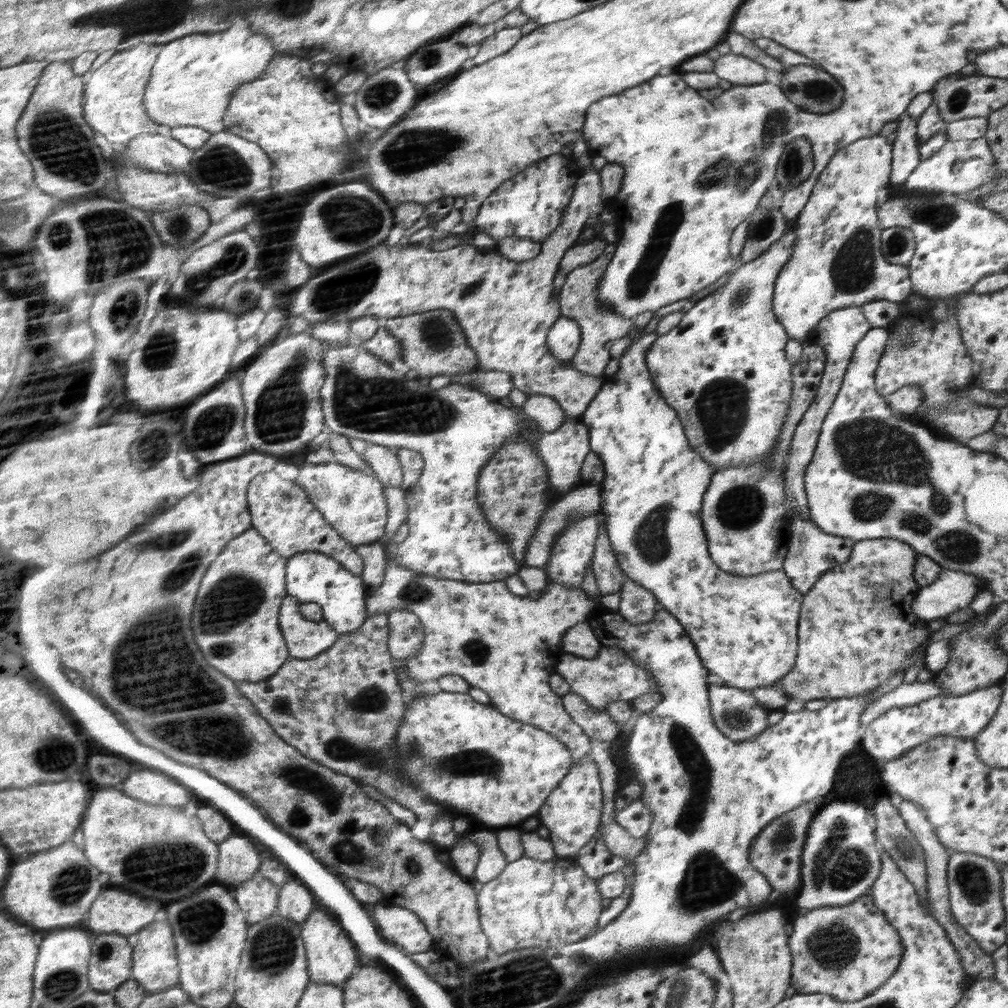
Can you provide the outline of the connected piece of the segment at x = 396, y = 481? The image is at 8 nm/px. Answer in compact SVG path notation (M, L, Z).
M372 443L364 449L361 456L364 458L364 462L370 466L370 472L375 474L382 484L391 488L400 488L403 474L396 448Z

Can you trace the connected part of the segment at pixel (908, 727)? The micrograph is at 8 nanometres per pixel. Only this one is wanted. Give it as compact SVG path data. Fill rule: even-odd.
M999 683L960 696L936 696L914 706L892 708L866 725L868 730L864 733L862 746L881 763L895 760L936 735L974 738L994 718L1001 703L1001 694L1002 687Z

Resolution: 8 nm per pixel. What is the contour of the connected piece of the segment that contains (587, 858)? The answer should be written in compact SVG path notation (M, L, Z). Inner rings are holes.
M601 823L599 832L596 832L591 842L574 856L584 869L584 873L594 881L622 870L627 864L624 858L613 856L611 852L608 852L606 842L602 838L602 827L604 826Z

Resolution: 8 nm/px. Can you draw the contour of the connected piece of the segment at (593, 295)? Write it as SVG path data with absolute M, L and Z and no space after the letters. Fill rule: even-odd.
M607 243L603 253L595 260L589 264L580 265L569 272L566 275L568 280L562 286L558 296L560 312L563 313L563 316L571 317L572 320L578 322L582 328L582 342L579 350L576 351L575 358L572 358L571 364L580 372L597 377L604 374L604 366L610 360L610 354L608 354L608 350L604 350L604 344L608 340L617 340L627 336L631 324L635 322L635 317L628 318L618 315L614 309L610 309L598 301L598 288L603 280L601 273L608 268L608 264L614 256L615 246L614 243Z

